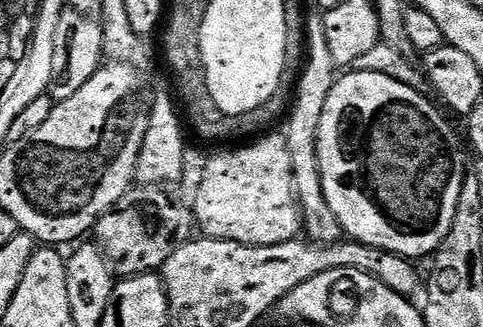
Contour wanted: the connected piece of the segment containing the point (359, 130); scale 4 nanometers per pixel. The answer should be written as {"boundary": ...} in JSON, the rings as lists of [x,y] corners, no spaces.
{"boundary":[[[364,68],[344,72],[337,77],[336,83],[330,88],[330,96],[326,96],[326,108],[322,108],[322,124],[318,124],[318,164],[326,204],[330,204],[334,216],[338,216],[340,229],[349,239],[391,254],[400,254],[409,260],[424,258],[427,254],[428,257],[435,255],[442,240],[446,240],[450,232],[450,224],[454,224],[454,212],[458,209],[458,196],[462,196],[466,167],[464,167],[465,147],[462,145],[461,135],[459,138],[455,128],[440,115],[441,107],[431,97],[430,99],[423,98],[414,87],[407,86],[406,83],[399,82],[398,79],[391,78],[388,74],[379,74],[376,70],[360,69]]]}

